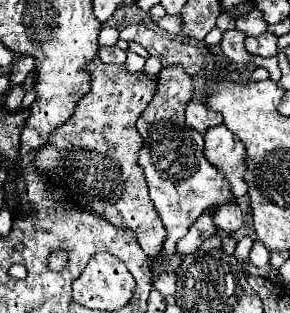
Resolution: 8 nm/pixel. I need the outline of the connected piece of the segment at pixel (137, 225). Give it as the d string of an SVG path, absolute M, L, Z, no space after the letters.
M93 59L85 69L91 77L91 83L89 83L91 89L77 101L75 113L63 125L59 125L59 129L55 129L51 133L51 137L47 139L47 143L43 147L39 147L39 151L35 153L33 165L41 177L51 179L49 185L55 185L55 187L61 185L63 189L67 189L81 209L89 209L95 215L99 215L101 219L111 221L117 227L129 229L135 235L143 253L147 257L157 257L163 249L167 231L163 227L163 221L161 221L151 197L149 197L149 187L147 187L143 169L137 163L137 151L141 149L143 139L139 137L137 127L135 127L135 121L147 109L151 97L157 91L157 79L149 77L143 71L129 73L125 63L111 65L111 63L103 63L99 59Z

